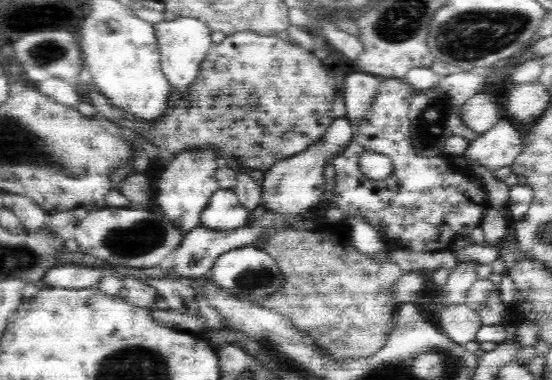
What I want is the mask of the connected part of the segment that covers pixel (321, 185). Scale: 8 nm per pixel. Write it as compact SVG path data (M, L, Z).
M346 117L335 118L320 140L308 145L299 154L276 162L261 176L261 204L270 213L302 214L314 208L323 199L327 187L324 180L324 166L341 154L351 142L354 135L353 123Z

